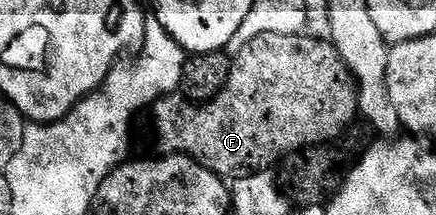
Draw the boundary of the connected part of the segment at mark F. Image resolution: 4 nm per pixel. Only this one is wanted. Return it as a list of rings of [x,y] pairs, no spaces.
[[[268,33],[251,39],[251,43],[236,50],[229,81],[211,101],[194,103],[184,96],[170,95],[153,102],[153,133],[161,140],[160,152],[194,157],[218,177],[236,179],[272,170],[278,162],[300,149],[336,141],[353,120],[358,120],[357,83],[332,40],[301,36],[305,35]]]

